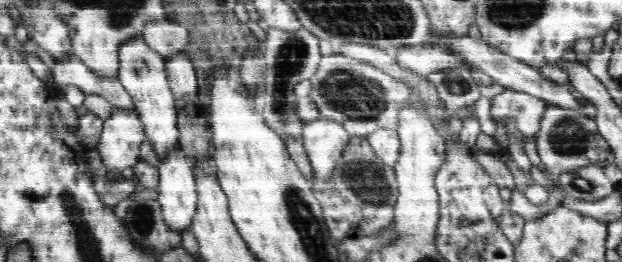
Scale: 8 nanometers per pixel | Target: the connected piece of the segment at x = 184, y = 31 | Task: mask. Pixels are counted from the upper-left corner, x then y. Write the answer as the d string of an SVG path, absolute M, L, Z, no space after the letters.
M176 21L150 22L144 28L143 40L150 48L165 59L182 53L181 50L190 42L189 30Z

